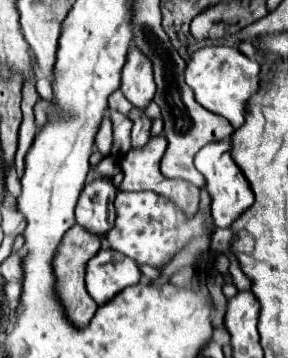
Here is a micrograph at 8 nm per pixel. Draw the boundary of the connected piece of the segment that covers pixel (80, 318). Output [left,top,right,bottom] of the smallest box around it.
[53,224,101,328]

